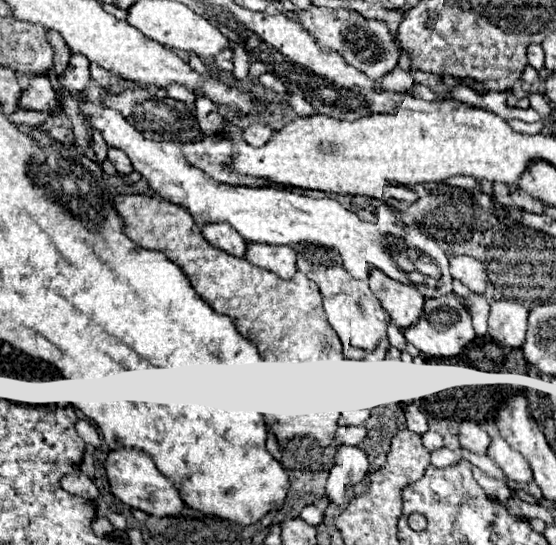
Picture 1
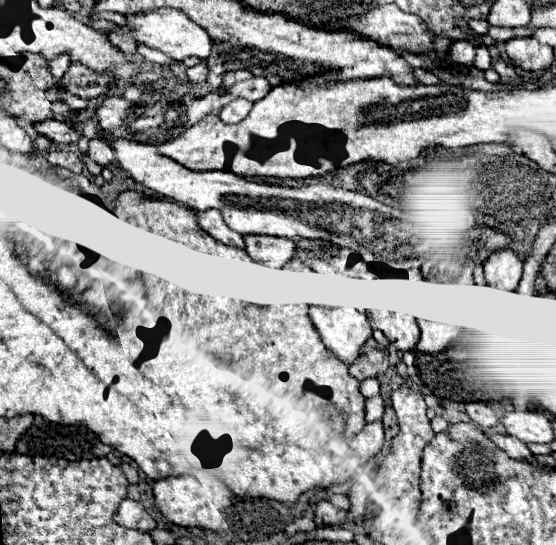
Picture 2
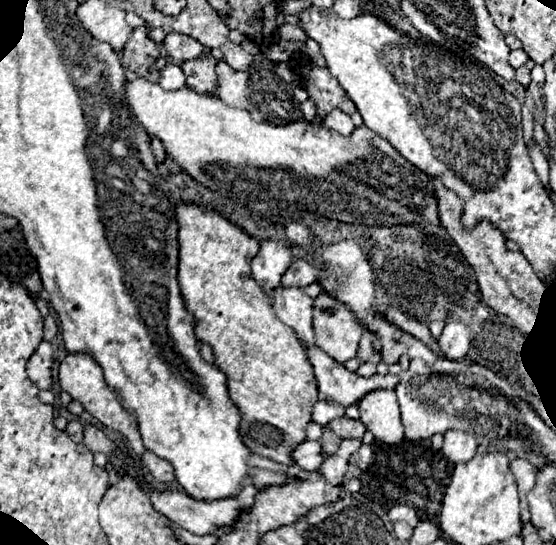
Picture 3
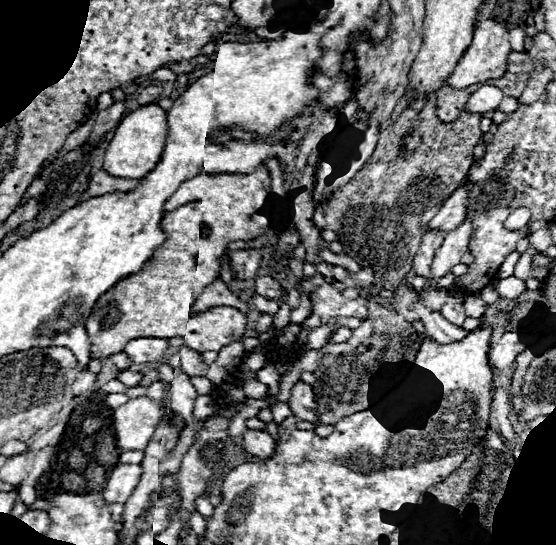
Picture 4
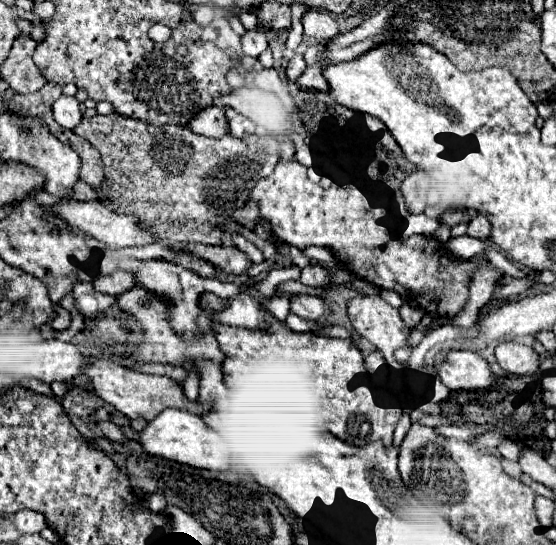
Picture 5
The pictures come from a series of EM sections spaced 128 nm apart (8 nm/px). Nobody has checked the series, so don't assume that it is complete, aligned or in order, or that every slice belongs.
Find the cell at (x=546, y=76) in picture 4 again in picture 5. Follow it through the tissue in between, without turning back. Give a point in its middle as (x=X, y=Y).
(x=25, y=77)

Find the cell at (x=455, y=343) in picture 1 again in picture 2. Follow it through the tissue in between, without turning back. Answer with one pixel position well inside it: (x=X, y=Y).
(x=449, y=273)

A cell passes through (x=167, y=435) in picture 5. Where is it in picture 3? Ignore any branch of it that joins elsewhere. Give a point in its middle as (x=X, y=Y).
(x=81, y=377)

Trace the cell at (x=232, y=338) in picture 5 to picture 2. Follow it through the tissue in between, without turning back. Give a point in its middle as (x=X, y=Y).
(x=275, y=348)

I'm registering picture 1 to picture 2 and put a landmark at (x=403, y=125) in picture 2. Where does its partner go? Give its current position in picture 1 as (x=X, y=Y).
(x=430, y=145)

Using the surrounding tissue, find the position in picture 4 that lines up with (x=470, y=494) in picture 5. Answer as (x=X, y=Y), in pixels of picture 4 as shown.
(x=5, y=407)

